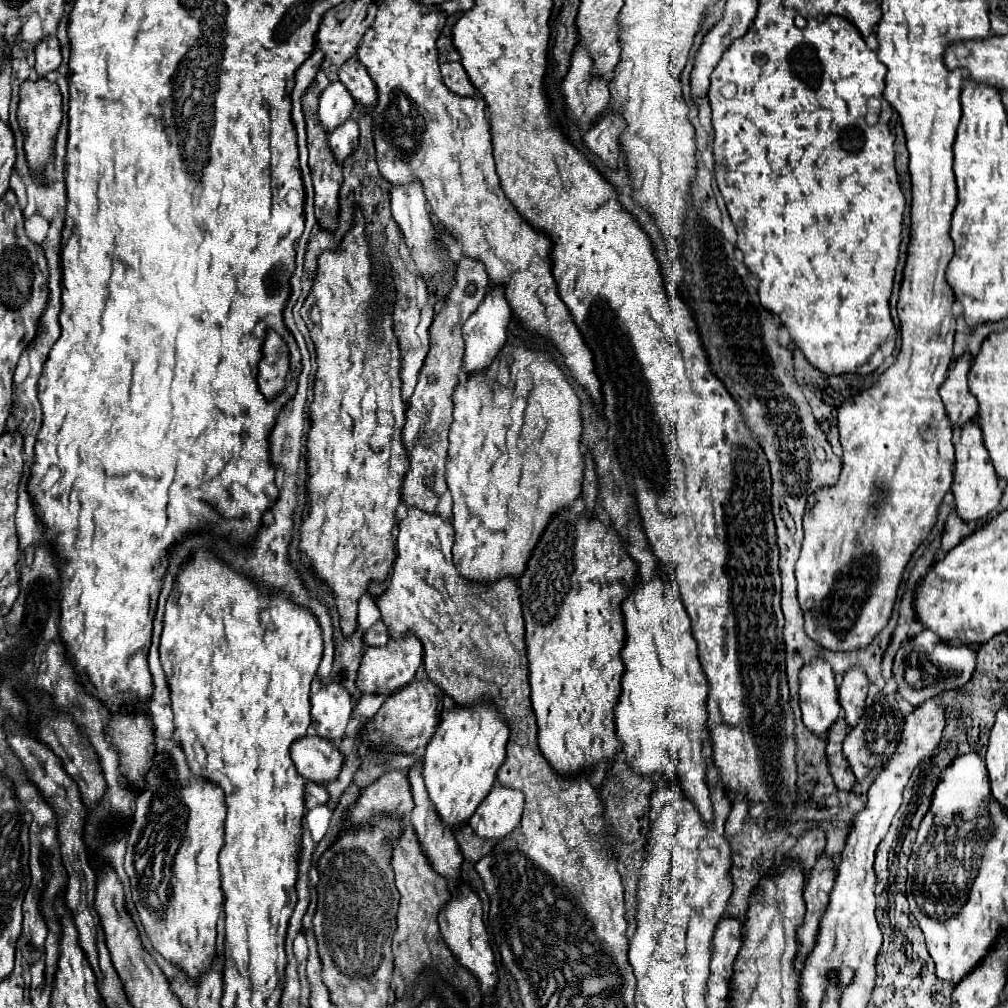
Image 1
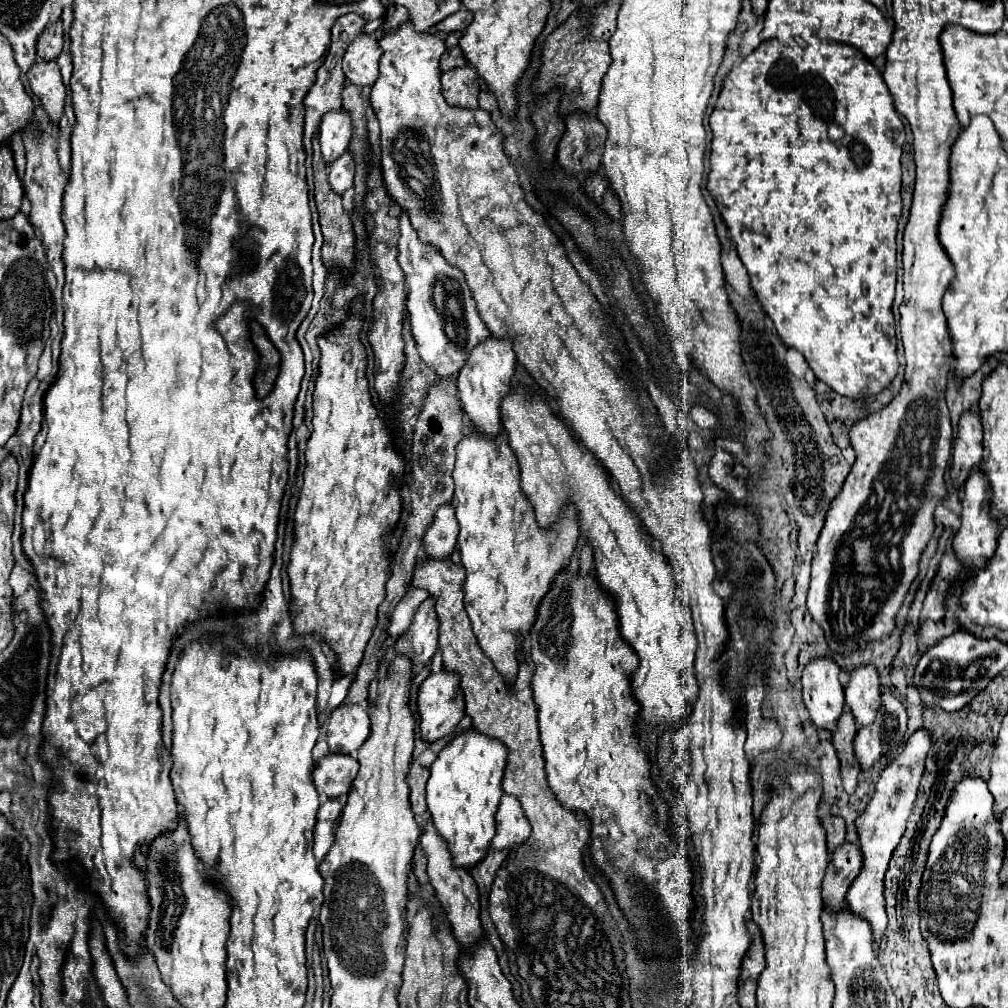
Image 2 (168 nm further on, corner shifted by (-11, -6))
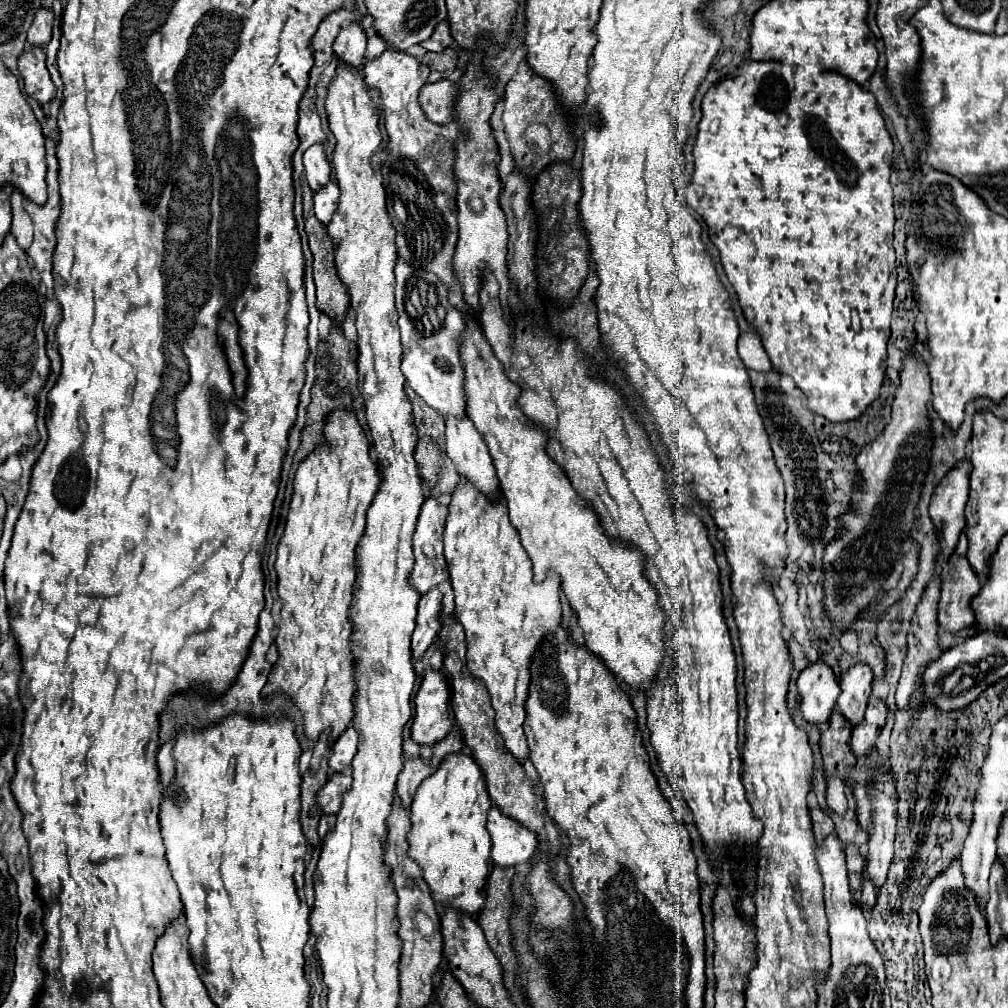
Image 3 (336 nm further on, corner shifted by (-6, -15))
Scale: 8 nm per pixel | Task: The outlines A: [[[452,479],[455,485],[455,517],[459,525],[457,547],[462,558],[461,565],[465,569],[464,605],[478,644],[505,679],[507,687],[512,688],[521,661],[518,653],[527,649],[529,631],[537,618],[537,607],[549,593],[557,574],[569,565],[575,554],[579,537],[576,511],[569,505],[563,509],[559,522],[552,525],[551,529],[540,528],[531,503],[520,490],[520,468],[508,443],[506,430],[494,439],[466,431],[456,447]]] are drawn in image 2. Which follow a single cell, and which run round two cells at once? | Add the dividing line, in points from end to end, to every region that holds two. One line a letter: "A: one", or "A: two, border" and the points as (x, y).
A: one

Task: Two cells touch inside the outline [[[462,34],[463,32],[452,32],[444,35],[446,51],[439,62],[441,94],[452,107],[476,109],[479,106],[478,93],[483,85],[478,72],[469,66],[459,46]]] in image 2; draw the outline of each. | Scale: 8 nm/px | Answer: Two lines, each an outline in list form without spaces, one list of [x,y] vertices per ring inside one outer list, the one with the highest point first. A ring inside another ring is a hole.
[[[452,32],[444,35],[446,51],[442,54],[439,62],[441,72],[450,71],[450,69],[455,69],[455,67],[469,66],[468,60],[466,60],[464,52],[459,46],[462,34],[463,32]]]
[[[471,66],[441,72],[441,94],[446,103],[463,109],[478,108],[478,93],[483,88],[478,72]]]

